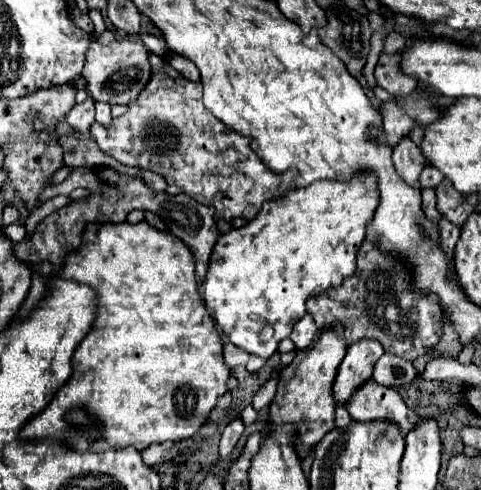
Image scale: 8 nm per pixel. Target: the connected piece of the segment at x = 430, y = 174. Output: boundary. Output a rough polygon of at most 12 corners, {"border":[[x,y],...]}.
{"border":[[425,166],[421,188],[435,188],[445,176],[435,166]]}

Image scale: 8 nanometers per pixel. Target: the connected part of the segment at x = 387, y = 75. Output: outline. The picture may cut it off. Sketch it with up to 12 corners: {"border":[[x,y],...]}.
{"border":[[399,52],[379,56],[375,84],[407,98],[417,88],[397,72]]}

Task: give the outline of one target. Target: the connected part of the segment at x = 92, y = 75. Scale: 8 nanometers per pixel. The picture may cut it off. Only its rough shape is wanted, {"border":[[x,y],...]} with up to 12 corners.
{"border":[[115,38],[87,50],[93,100],[133,102],[151,78],[141,40]]}

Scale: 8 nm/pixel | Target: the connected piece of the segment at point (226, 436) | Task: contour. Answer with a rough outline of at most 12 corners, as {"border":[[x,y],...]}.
{"border":[[235,418],[221,434],[219,454],[223,458],[231,454],[245,424]]}

